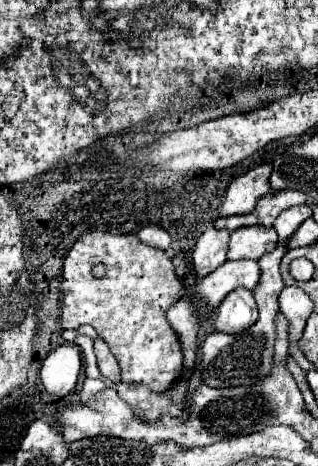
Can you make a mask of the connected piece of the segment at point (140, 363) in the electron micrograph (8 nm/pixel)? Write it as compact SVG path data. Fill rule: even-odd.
M103 230L87 232L65 256L61 286L61 326L65 330L75 330L81 324L91 324L117 358L123 382L145 384L151 392L159 394L181 378L183 350L165 314L179 302L183 282L177 278L173 260L165 250L143 244L137 234L109 234ZM97 264L105 266L103 278L91 274Z

